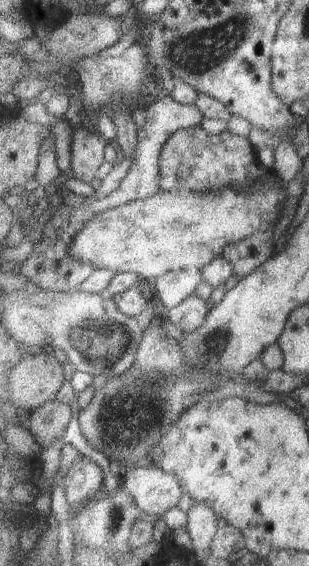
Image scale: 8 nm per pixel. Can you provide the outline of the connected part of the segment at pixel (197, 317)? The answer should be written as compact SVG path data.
M193 294L170 311L168 319L186 333L195 332L205 326L212 308L211 303L205 302L201 296Z

